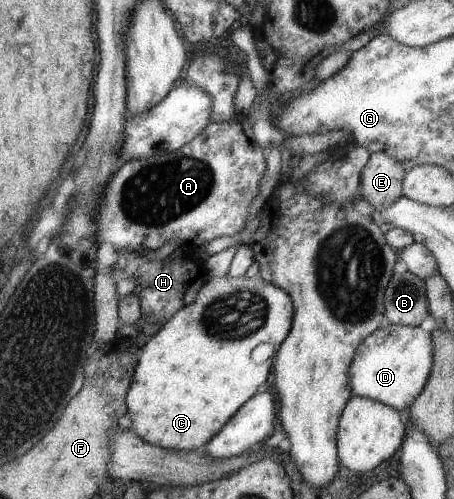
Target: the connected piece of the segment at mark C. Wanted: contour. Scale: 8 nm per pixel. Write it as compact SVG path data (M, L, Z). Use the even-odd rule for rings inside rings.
M227 274L224 277L210 277L203 287L198 292L198 295L193 303L182 307L175 315L172 315L168 320L162 322L160 330L152 335L151 339L138 351L138 360L134 369L132 382L129 391L126 393L126 404L128 407L129 417L132 419L131 430L133 430L141 439L153 445L172 449L193 451L203 449L221 428L235 415L236 411L248 400L253 397L257 391L264 387L265 382L269 379L271 366L274 364L274 357L279 349L279 346L285 341L292 324L294 314L294 305L286 291L280 287L275 287L272 283L267 283L260 275L252 278L241 276L231 277ZM259 345L269 345L271 347L271 355L263 361L256 363L251 358L251 351Z

